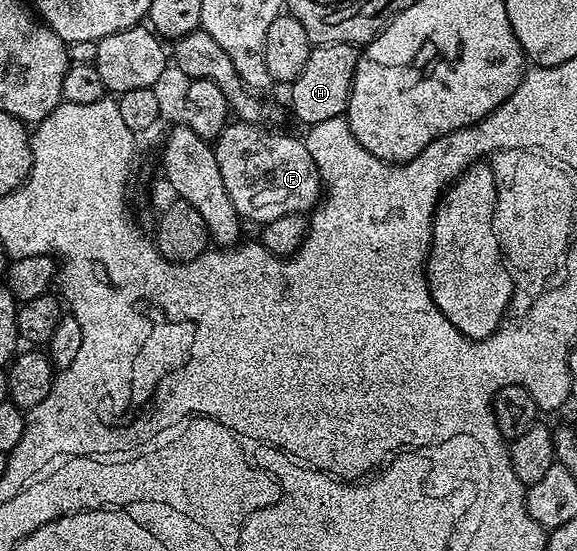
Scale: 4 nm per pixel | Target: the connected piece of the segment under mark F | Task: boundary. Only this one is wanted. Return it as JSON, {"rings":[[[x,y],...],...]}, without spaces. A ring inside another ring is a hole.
{"rings":[[[230,122],[213,144],[215,162],[219,162],[219,174],[223,174],[223,186],[227,186],[235,210],[246,221],[258,220],[261,226],[275,218],[283,218],[283,214],[312,213],[323,195],[323,185],[304,139],[300,135],[288,136],[285,132],[272,132],[261,126],[257,122]]]}

